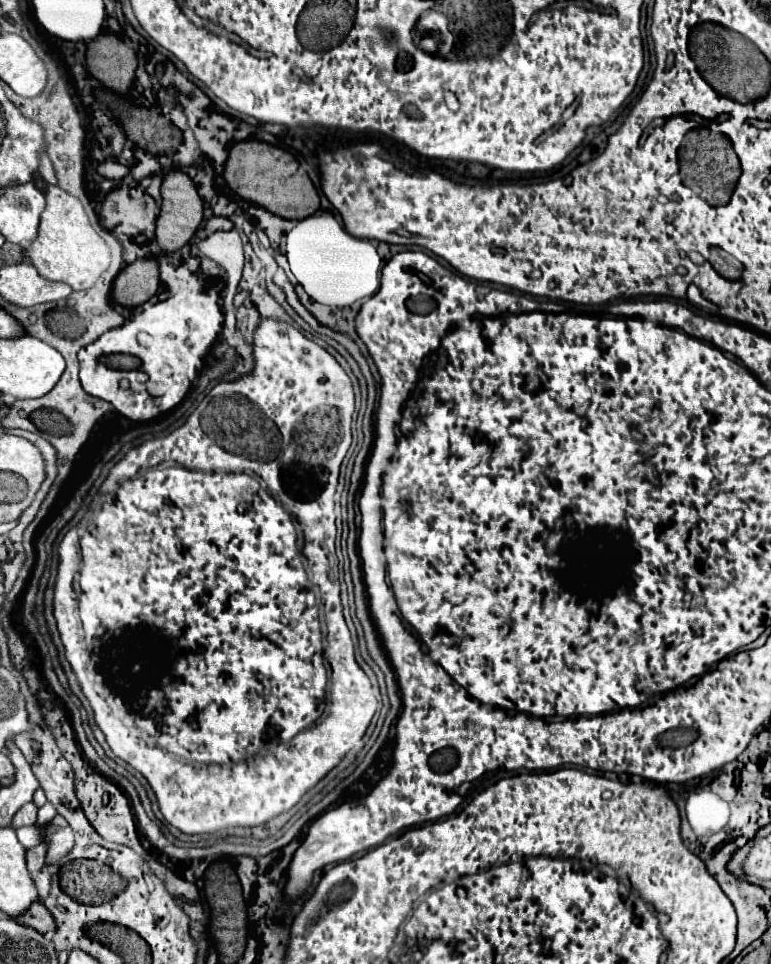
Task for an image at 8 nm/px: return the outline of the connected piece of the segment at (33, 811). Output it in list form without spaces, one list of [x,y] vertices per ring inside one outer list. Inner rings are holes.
[[[33,802],[25,804],[13,818],[13,828],[19,828],[19,826],[31,826],[35,824],[37,820],[37,806]]]

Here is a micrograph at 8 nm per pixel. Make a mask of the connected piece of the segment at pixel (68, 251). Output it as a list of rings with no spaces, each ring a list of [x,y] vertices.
[[[49,186],[45,198],[47,208],[41,216],[39,236],[25,250],[27,260],[35,268],[39,268],[39,274],[47,276],[47,280],[63,280],[71,284],[73,290],[87,290],[111,264],[109,244],[93,230],[79,198],[67,194],[57,186]]]

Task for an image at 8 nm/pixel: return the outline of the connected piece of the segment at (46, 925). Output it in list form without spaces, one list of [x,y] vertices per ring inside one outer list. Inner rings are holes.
[[[35,902],[23,916],[15,918],[19,924],[25,924],[25,926],[31,926],[35,930],[39,930],[41,934],[47,934],[47,932],[53,932],[57,926],[55,926],[55,920],[51,916],[51,912],[41,904],[41,902]]]

